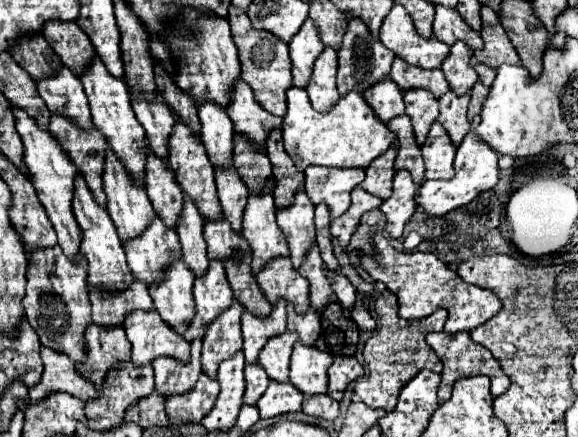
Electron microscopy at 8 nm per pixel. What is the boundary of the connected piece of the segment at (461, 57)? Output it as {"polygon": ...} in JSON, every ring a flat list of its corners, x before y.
{"polygon":[[456,42,442,64,442,72,450,84,450,90,456,92,458,96,468,94,468,90,478,80,476,70,470,66,470,58,472,58,472,50,466,44]]}

